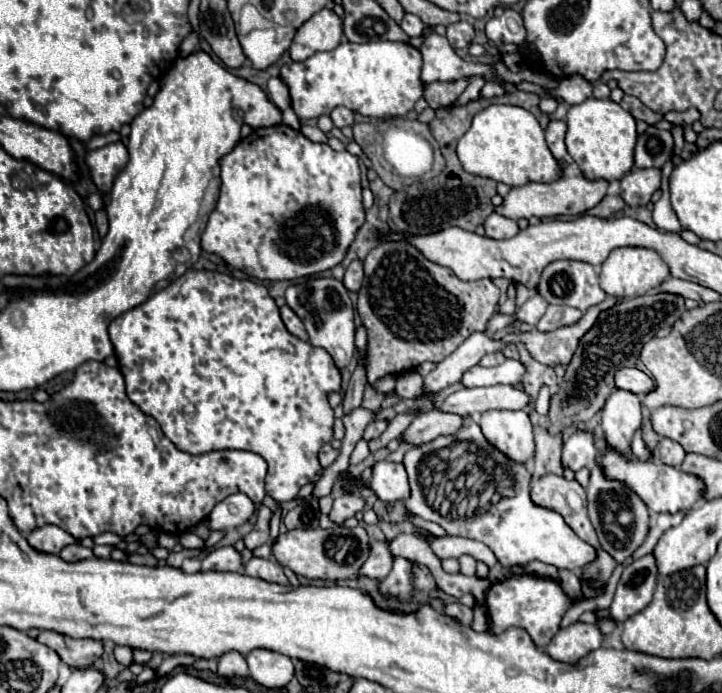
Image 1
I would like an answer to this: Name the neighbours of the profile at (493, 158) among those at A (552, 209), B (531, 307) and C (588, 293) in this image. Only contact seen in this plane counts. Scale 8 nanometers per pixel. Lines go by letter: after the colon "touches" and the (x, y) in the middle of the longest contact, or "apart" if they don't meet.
A: touches (539, 182)
B: apart
C: apart

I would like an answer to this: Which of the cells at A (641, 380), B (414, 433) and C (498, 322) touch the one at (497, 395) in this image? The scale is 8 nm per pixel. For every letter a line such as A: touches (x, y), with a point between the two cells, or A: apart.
A: apart
B: touches (449, 411)
C: apart

